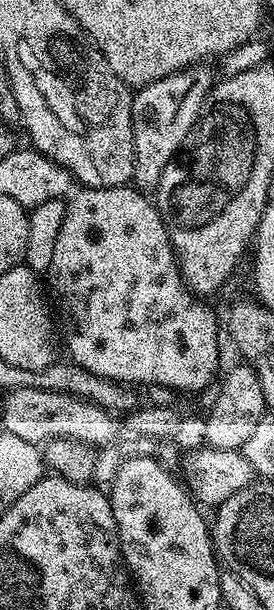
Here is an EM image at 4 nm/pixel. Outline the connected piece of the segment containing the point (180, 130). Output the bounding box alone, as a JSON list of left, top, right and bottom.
[133,63,215,191]

